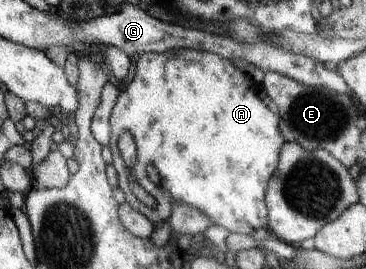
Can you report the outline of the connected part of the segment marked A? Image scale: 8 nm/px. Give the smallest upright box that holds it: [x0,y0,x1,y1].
[108,48,284,235]

